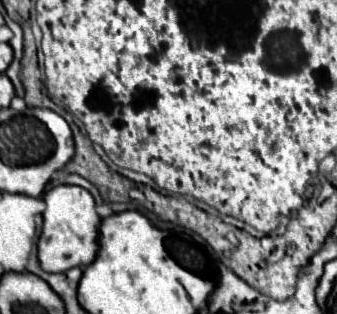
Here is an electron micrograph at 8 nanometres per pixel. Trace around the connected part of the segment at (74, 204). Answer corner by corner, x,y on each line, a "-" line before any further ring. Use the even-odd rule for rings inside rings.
56,186
44,196
44,228
38,240
38,260
46,272
66,272
74,266
86,268
98,254
102,218
96,212
92,194
80,186

